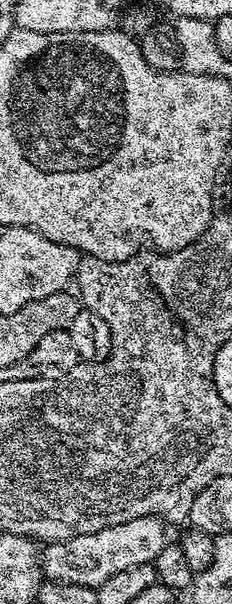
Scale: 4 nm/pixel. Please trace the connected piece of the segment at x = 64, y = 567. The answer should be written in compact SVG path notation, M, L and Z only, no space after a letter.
M142 516L134 520L126 520L126 524L114 524L110 528L102 528L102 532L90 532L86 536L74 536L70 540L49 542L42 550L42 574L45 579L66 584L82 584L97 587L110 576L124 572L126 568L141 566L147 562L155 563L158 552L166 545L164 538L165 523L154 516Z

